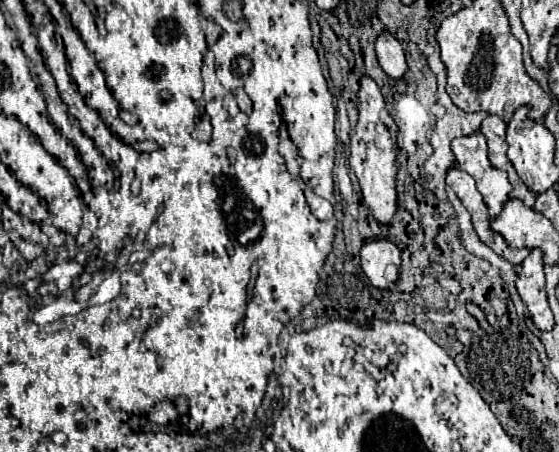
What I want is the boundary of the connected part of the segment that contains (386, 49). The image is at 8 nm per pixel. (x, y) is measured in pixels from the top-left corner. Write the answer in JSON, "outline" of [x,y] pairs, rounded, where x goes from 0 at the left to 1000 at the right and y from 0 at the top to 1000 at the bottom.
{"outline":[[[687,69],[676,77],[673,86],[673,117],[676,117],[676,135],[680,148],[705,175],[716,175],[726,157],[726,131],[723,131],[723,108],[712,95],[712,86]]]}

